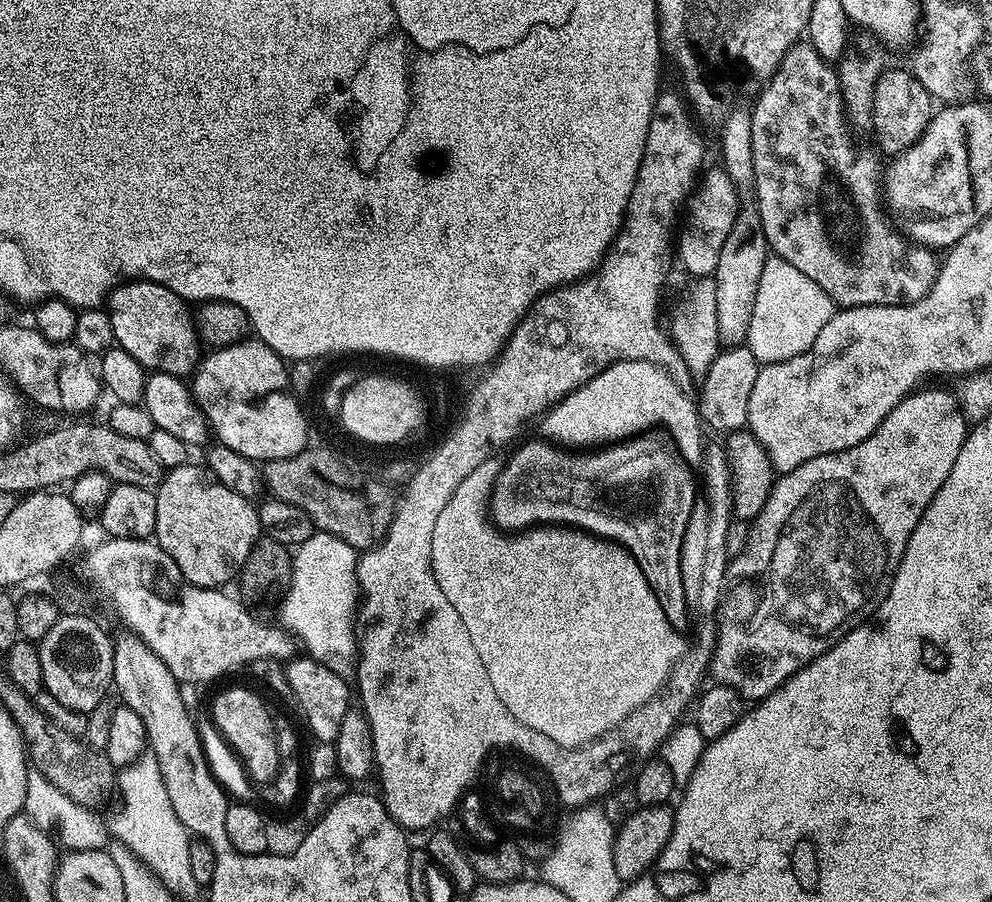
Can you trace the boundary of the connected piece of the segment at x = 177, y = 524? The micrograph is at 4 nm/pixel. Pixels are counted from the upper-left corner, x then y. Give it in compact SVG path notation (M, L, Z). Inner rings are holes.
M189 462L165 471L164 479L155 489L158 518L154 540L166 554L170 554L170 558L174 558L181 577L187 583L199 588L220 588L237 579L240 567L246 562L262 531L257 505L230 490L229 486L224 486L209 467L200 464Z

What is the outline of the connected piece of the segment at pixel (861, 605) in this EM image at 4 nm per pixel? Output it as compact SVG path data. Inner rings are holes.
M928 388L925 392L913 391L886 414L886 418L858 446L850 446L850 450L822 454L818 458L810 458L810 462L802 462L794 470L783 473L773 483L770 498L766 498L766 506L751 521L746 538L745 548L737 556L727 561L724 570L724 588L720 591L720 604L716 612L716 648L713 650L710 665L711 679L717 684L730 686L745 701L759 702L768 696L780 684L784 684L798 670L802 670L814 658L818 658L827 648L836 644L847 632L865 623L875 613L886 597L892 585L894 574L902 562L902 554L906 550L906 542L910 542L910 534L914 534L914 526L924 517L934 494L946 482L950 470L954 470L954 462L958 459L958 450L962 450L964 437L970 428L964 419L960 401L955 395L943 392L940 388Z

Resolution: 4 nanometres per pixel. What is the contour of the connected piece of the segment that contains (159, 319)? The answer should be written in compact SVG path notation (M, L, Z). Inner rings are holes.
M134 280L115 288L107 298L106 311L114 330L115 343L126 354L136 359L145 370L152 372L169 372L171 376L188 378L195 373L201 359L202 341L196 333L196 321L189 301L183 300L174 290L149 280Z

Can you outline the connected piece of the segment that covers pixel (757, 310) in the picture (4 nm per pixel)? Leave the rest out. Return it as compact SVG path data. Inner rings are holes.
M769 258L762 270L758 283L758 294L754 298L754 314L750 314L750 330L746 347L761 365L786 362L798 358L818 338L818 333L826 322L837 312L837 305L818 286L810 282L802 270L794 270L790 262L779 258Z

